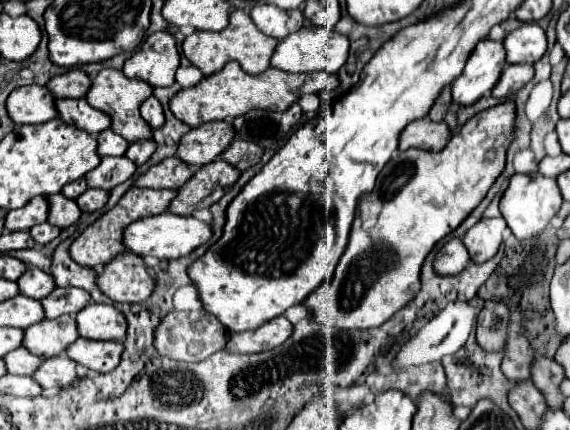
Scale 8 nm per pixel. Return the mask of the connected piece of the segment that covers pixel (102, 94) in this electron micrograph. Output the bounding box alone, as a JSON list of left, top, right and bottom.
[86,70,152,142]

